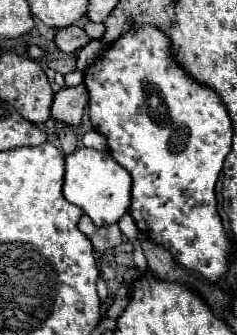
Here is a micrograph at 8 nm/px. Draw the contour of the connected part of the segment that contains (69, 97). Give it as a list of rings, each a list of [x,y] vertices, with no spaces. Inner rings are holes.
[[[85,85],[63,87],[55,93],[55,99],[51,105],[51,119],[55,123],[77,127],[81,123],[87,101],[89,101],[89,93]]]

